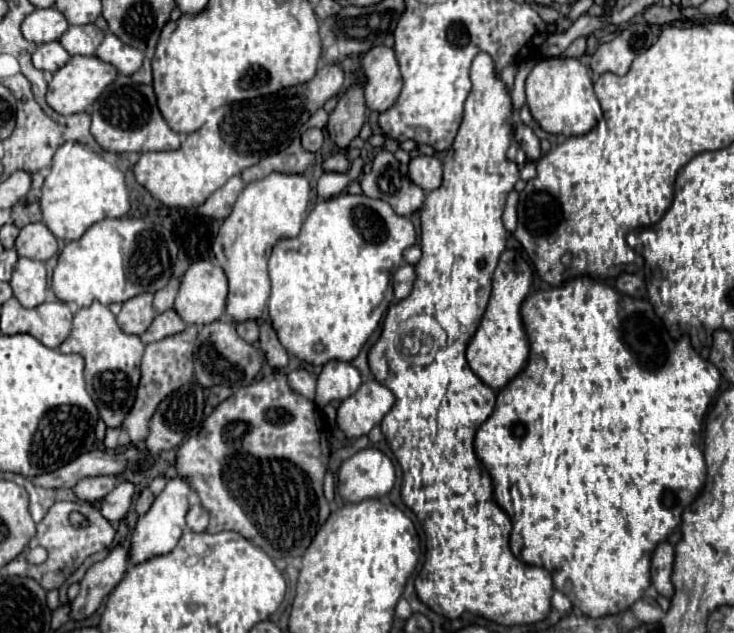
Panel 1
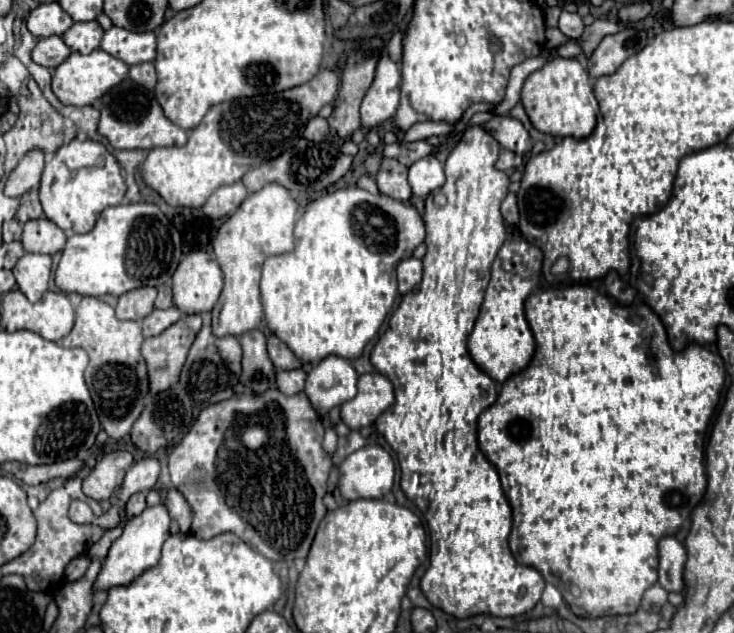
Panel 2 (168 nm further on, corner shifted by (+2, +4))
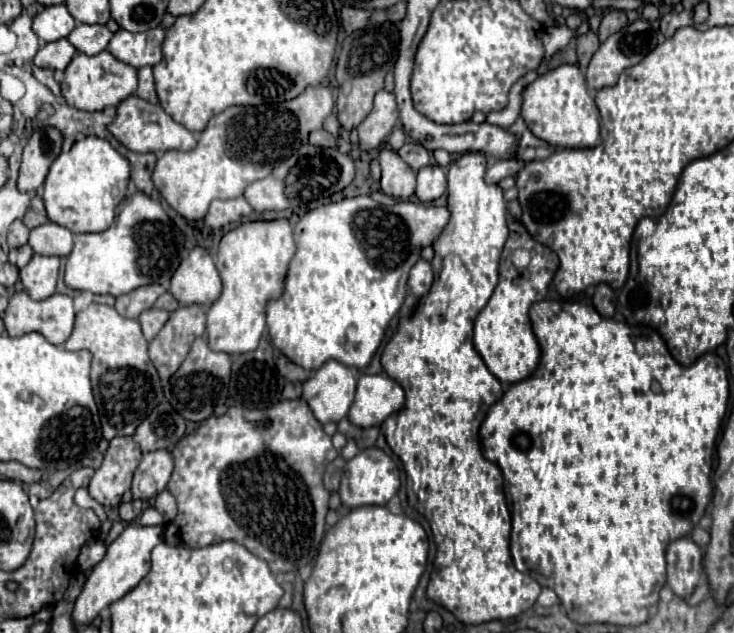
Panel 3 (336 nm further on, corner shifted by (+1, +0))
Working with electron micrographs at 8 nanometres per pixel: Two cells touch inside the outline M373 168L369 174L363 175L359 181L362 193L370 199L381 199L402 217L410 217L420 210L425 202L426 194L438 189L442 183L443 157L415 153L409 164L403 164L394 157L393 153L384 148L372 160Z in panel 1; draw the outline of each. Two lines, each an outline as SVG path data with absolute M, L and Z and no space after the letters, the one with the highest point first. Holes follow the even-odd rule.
M384 148L372 160L373 168L359 181L362 193L370 199L381 199L402 217L410 217L420 210L426 194L408 175L408 164L403 164Z
M415 153L409 160L408 175L427 194L441 186L443 167L443 157Z

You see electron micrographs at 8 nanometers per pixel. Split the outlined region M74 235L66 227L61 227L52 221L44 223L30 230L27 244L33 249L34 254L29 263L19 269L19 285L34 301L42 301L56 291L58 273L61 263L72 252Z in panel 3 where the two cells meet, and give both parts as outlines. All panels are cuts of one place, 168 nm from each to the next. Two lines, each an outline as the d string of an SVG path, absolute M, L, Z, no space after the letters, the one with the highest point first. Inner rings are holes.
M52 221L30 230L27 244L34 254L66 259L72 252L74 235L66 227Z
M33 254L29 263L19 269L19 285L34 301L42 301L56 291L59 268L63 259Z

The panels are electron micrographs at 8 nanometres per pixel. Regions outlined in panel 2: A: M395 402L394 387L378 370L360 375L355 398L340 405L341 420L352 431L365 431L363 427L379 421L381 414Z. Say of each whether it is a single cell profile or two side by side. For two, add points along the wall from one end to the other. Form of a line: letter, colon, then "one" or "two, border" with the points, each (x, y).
A: one

